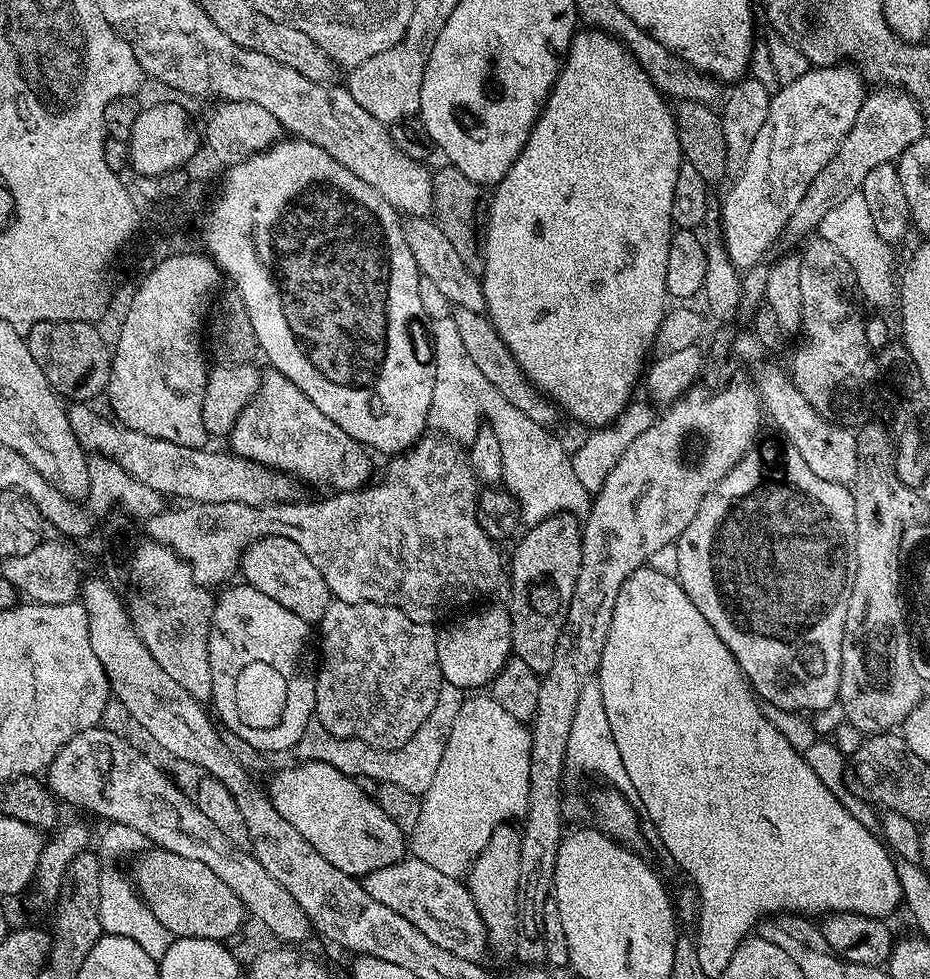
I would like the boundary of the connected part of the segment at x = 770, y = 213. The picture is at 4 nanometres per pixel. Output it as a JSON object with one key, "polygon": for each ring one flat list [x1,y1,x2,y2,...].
{"polygon":[[847,63,838,64,831,68,809,67,808,72,802,74,800,78,777,87,771,93,769,102,769,113,766,122,762,125,762,130,758,132,758,136,754,140,754,146,750,149,743,165,738,168,735,173,736,181,728,188,728,193,724,196,724,208,719,209,719,234,723,237,725,249,728,251,730,262,739,270,747,270,753,268,756,264,761,263,762,257,768,250,768,247,775,242,776,238,785,233,786,227,790,220,790,214,794,214,794,210,798,210,798,202,802,202,802,194,806,194,806,190,810,186,810,182,814,182,814,178,818,178,818,174,822,170,822,166,826,166,826,162,830,162,830,158,834,158,834,154,838,150,838,146,846,138,846,134,850,130,850,126,854,126,854,118,858,118,858,110,862,110,862,102,866,95,866,81,855,67,849,66]]}

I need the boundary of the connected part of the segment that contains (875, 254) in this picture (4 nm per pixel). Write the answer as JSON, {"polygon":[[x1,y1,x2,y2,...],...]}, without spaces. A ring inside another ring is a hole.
{"polygon":[[851,192,834,210,829,210,826,218,822,218,818,229,819,239,830,242,837,248,842,258,850,262,850,270,856,275,856,286,865,305,873,304,873,309,884,310,897,303,898,280,894,273,897,271,896,260,892,257,893,245,882,242,878,238,878,230,874,230,874,221,870,218,870,205,860,192],[892,271,893,276,892,276]]}

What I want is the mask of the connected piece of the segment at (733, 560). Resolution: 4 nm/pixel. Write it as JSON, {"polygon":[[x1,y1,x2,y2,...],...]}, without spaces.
{"polygon":[[761,439,749,448,746,455,736,463,702,498,698,514,690,521,690,526,676,541,678,550,678,570,676,576,686,590,690,602,698,606,702,618,710,622,714,634,726,642,730,654,744,671,745,678,752,685,753,692,764,704,773,704,787,712,813,714,837,703,840,695,840,671,842,670,842,634,846,626,846,606,850,606,850,590,856,577,856,519,854,518,854,498,851,487,823,481,806,466,806,461,794,446,783,439]]}

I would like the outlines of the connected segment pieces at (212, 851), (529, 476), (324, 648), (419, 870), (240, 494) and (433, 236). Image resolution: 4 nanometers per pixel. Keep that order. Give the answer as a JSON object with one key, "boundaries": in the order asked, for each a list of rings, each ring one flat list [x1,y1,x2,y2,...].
{"boundaries":[[[101,726,87,728,74,734,70,742,60,747,58,754,46,769,46,787,57,801,65,805,73,804,76,808,93,812,94,815,101,816,104,822,132,827,144,836,149,845,166,850,170,854,178,854,182,858,191,858,194,862,202,862,212,873,218,874,218,878,222,878,222,882,226,882,226,886,230,886,234,894,238,894,251,919,253,916,270,935,277,936,280,939,277,941,288,946,299,945,299,940,306,939,308,932,310,933,310,925,302,906,298,906,298,902,290,898,290,893,280,883,274,882,270,874,266,874,262,862,258,862,258,858,252,855,247,847,235,844,229,836,222,834,222,830,218,830,218,826,210,822,210,818,206,818,202,810,198,810,195,799,189,793,187,796,174,784,152,758,149,753,140,753,125,739,118,738]],[[451,316,437,320,431,325,430,339,432,341,432,359,436,365,436,377,434,378,434,394,428,411,428,428,433,433,455,440,461,446,471,445,473,438,482,427,482,421,487,427,492,428,494,434,498,434,498,442,502,446,506,487,518,502,520,515,525,525,537,524,546,518,558,515,559,512,587,513,590,507,590,493,586,490,586,486,582,486,582,482,578,482,578,477,574,474,569,449,564,449,563,442,552,433,552,430,532,421,527,414,522,414,522,410,518,410,518,406,506,402,506,398,502,398,502,394,498,394,498,390,494,390,494,386,490,386,487,378,478,371,478,366,474,366,470,354,466,354,466,346,458,335,458,329,454,327]],[[333,599,321,618,320,669,315,669,315,719,330,734,361,740,379,752,407,748,440,700,437,631,432,624,414,622,401,608,382,603,350,603]],[[405,858,394,862,394,866,382,866,382,870,366,874,362,883,370,898,394,910,394,914,402,914,410,926,418,926,418,930,422,930,430,942,442,946,442,950,450,950,450,954,458,954,458,958,477,962,489,955,488,931,478,914,478,906,474,906,467,883,457,877,442,874,421,860]],[[84,402,73,403,68,408,70,430,74,430,74,438,78,438,85,453,108,457,138,482,146,482,150,490,158,490,161,497,181,496,181,501,198,504,242,502,259,508,267,504,290,504,297,499,297,481,267,464,247,460,228,450,208,452,207,447,191,448,178,446,178,442,162,442,162,438,150,438,150,434,130,430,115,419,99,416,88,408,91,407]],[[409,217,404,224,404,237,410,254,414,255,420,275,432,279,453,307,475,312,486,310,483,281,477,273,469,270,469,267,459,257,457,247,450,241,450,238,446,237,437,222,429,217]]]}

